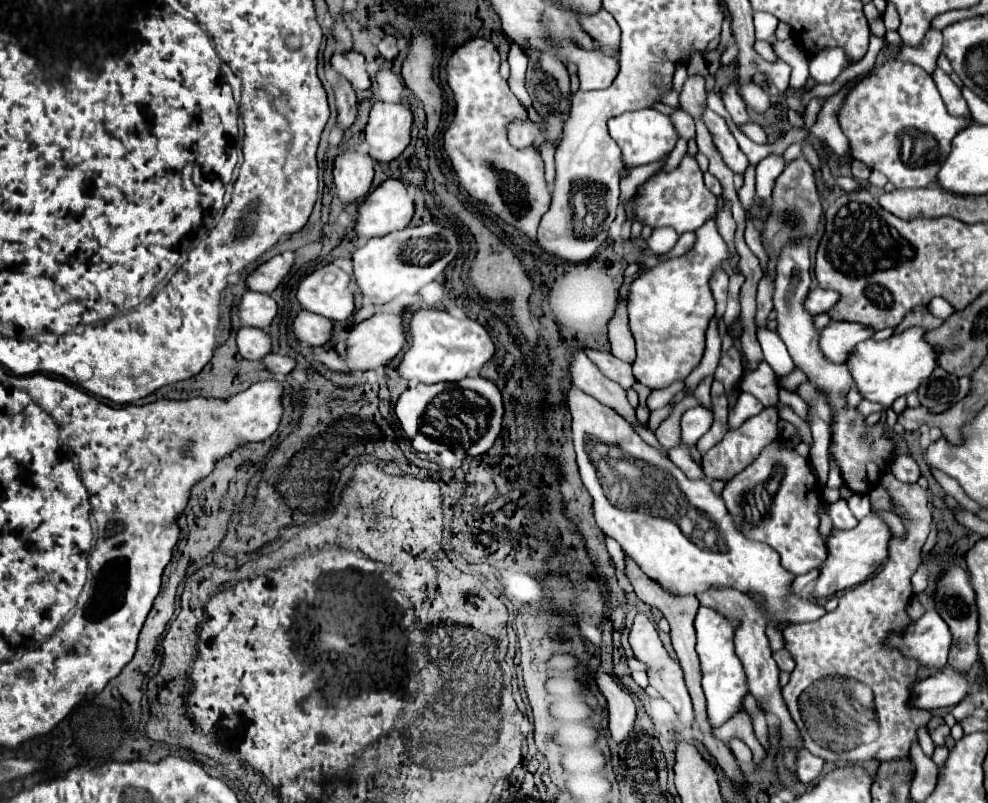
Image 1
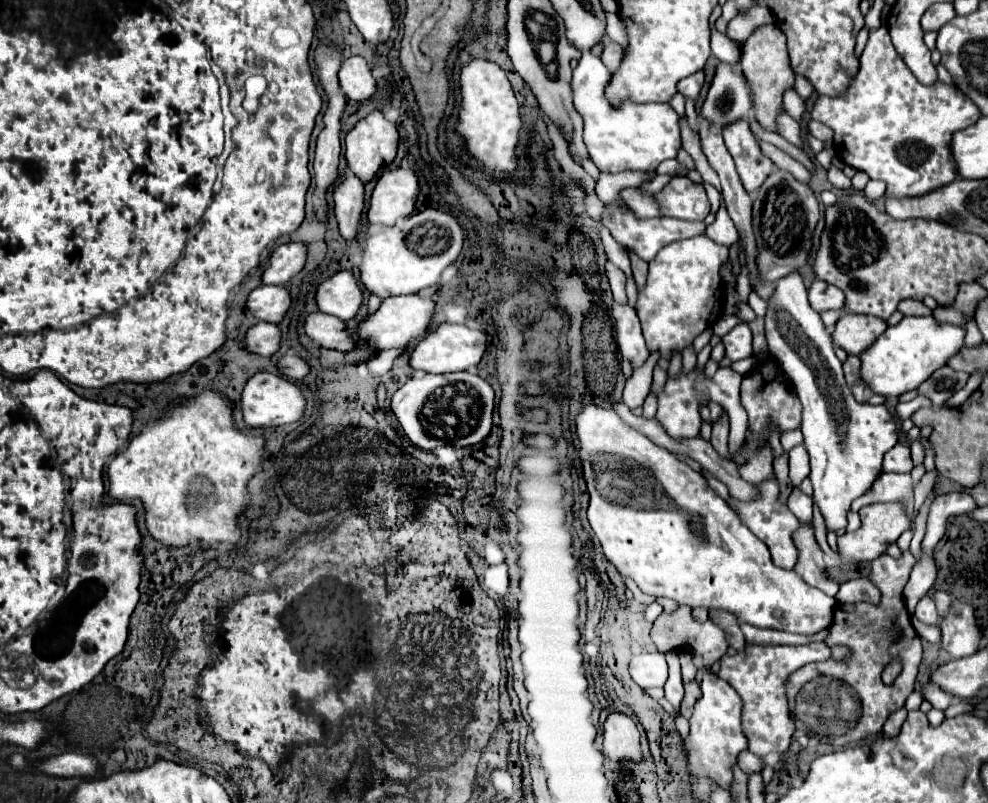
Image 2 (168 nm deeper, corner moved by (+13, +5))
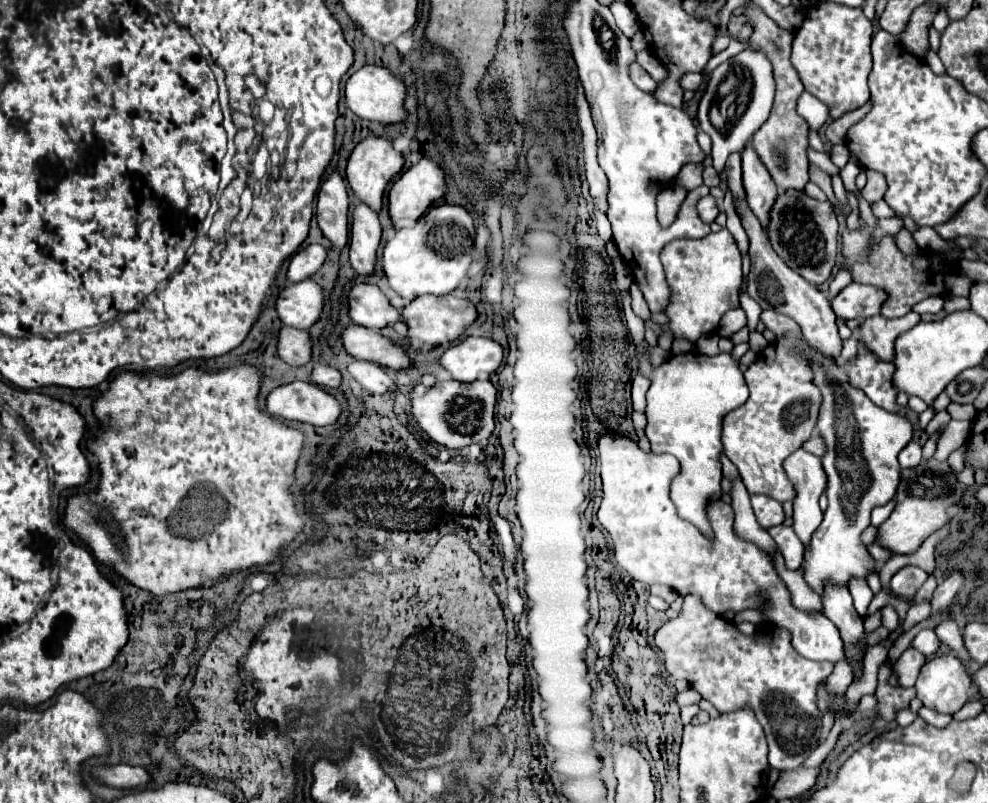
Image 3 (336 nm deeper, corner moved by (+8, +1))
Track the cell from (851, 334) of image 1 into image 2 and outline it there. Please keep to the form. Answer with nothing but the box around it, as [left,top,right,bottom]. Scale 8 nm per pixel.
[831,314,887,354]

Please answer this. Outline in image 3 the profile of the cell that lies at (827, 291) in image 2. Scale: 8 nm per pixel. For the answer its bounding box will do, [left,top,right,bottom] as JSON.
[832,284,888,318]

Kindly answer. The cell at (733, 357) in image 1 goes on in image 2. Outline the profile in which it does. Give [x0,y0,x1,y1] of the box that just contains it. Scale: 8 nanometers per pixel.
[721,324,753,362]

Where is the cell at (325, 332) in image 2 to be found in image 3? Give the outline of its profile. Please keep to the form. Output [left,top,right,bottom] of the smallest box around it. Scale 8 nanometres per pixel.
[342,326,412,370]

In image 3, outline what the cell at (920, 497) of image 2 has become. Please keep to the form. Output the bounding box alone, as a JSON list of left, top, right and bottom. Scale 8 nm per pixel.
[948,444,967,473]

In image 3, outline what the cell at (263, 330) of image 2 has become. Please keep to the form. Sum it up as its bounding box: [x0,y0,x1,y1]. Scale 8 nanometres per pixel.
[278,326,312,366]

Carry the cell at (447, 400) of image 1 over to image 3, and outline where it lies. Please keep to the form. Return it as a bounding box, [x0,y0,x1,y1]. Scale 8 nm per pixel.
[412,380,496,448]

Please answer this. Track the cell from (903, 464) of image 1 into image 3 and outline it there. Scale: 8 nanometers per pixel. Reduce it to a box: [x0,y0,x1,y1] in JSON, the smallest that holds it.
[898,440,922,468]

